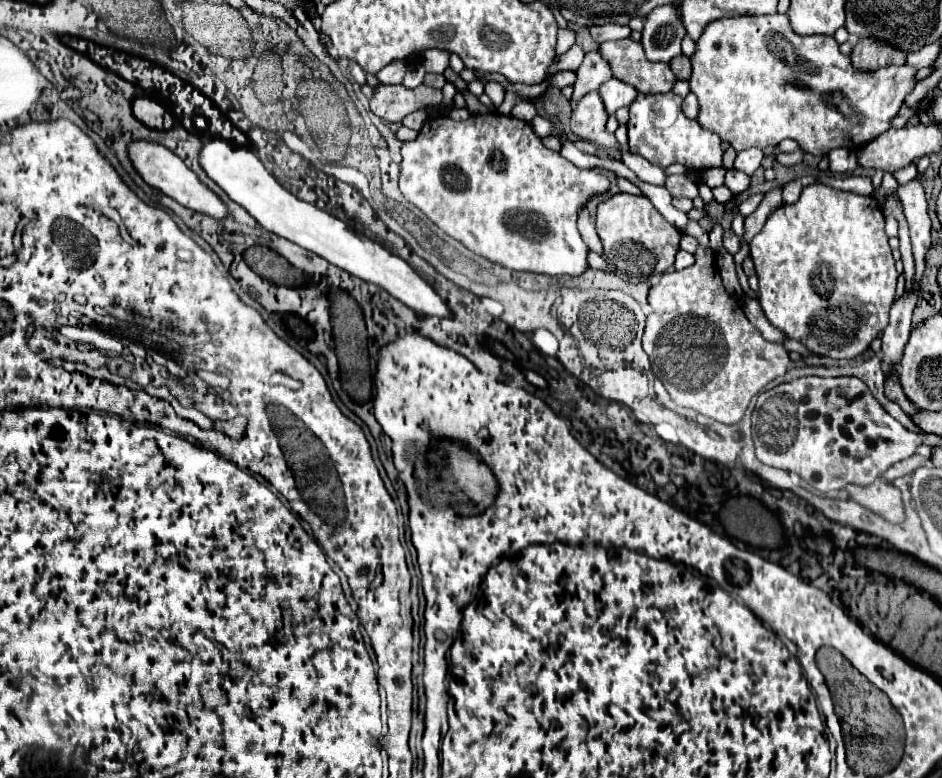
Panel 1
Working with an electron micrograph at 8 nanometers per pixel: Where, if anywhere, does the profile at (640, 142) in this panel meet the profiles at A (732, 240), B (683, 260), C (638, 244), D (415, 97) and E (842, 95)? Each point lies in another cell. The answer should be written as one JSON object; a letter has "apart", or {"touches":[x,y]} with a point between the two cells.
{"A":"apart","B":"apart","C":"apart","D":"apart","E":{"touches":[709,130]}}

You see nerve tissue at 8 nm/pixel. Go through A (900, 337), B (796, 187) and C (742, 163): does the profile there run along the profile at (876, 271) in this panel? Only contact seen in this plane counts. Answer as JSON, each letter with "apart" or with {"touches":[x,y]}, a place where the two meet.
{"A":{"touches":[888,318]},"B":{"touches":[800,194]},"C":"apart"}

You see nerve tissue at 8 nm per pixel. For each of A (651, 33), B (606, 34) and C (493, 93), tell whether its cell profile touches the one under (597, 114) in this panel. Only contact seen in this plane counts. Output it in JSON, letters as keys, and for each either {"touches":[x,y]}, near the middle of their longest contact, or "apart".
{"A":"apart","B":"apart","C":"apart"}

